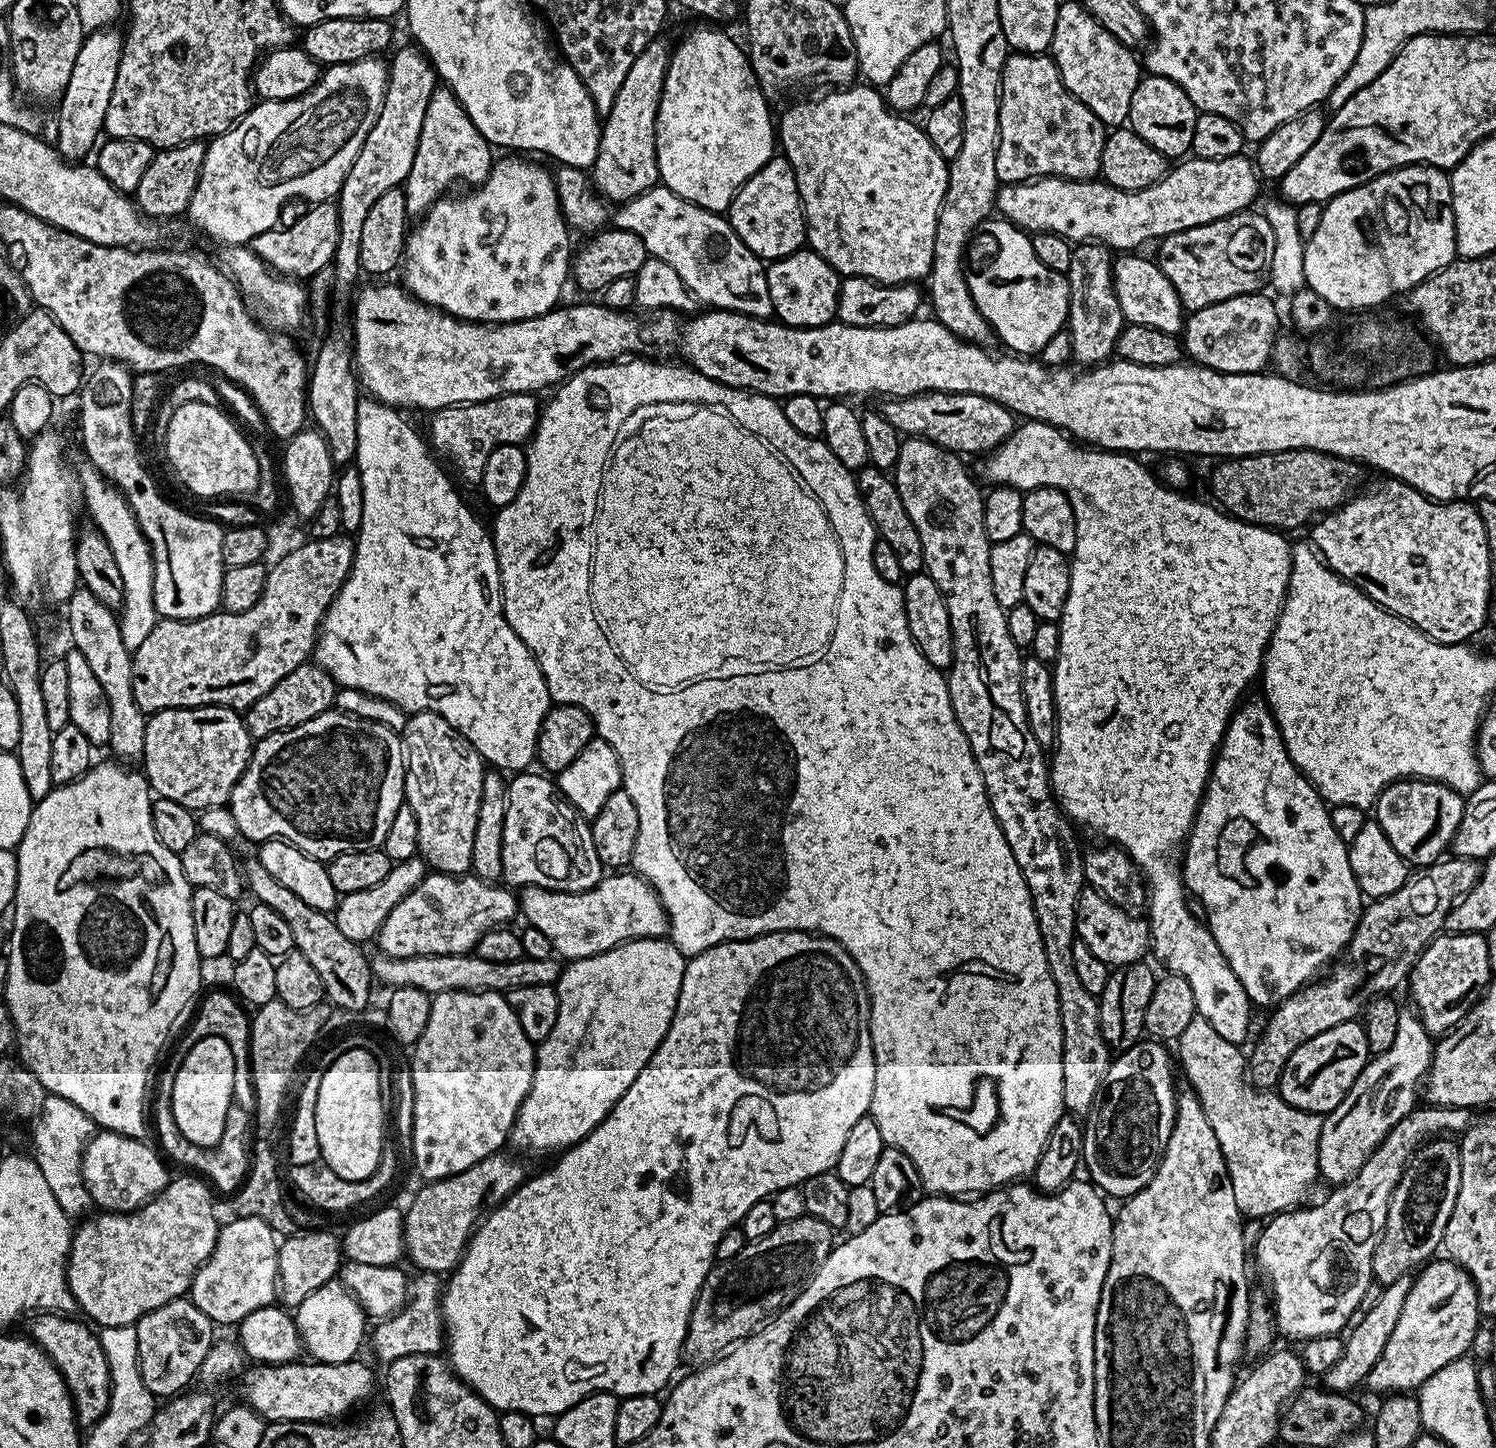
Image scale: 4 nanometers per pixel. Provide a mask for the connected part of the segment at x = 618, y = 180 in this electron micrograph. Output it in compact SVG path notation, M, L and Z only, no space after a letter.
M664 38L650 41L646 50L634 58L634 66L630 66L626 73L626 82L622 82L622 90L618 90L610 114L603 117L600 149L598 158L592 161L590 180L609 201L633 200L646 190L657 187L660 171L656 161L656 115L669 55L670 44Z

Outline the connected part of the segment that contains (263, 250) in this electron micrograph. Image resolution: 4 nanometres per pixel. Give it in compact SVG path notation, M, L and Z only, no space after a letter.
M316 202L289 228L277 226L258 234L250 245L252 252L273 272L285 278L311 278L322 266L332 263L338 246L338 210L335 203Z

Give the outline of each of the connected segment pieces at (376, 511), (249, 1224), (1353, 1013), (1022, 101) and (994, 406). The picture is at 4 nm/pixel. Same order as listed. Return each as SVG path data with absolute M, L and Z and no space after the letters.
M362 398L358 404L358 450L354 467L360 472L362 482L361 526L354 536L356 553L350 574L344 579L344 584L338 590L334 602L324 613L324 623L321 624L316 637L314 660L322 670L333 676L340 688L362 690L366 694L377 696L398 706L405 714L433 712L446 718L446 722L457 728L493 769L503 770L508 774L519 774L533 767L538 734L554 701L548 692L546 678L534 654L530 654L522 638L514 634L514 630L504 617L504 598L500 595L496 546L492 543L489 529L482 521L476 520L475 514L464 505L463 498L456 493L456 488L452 485L453 477L436 465L437 457L430 451L425 437L421 433L420 437L400 416L403 415L392 405L371 398Z
M237 1216L229 1219L229 1224L219 1229L216 1234L216 1245L208 1261L196 1271L192 1279L190 1299L202 1314L210 1317L213 1325L231 1324L236 1326L248 1314L254 1313L260 1307L271 1305L278 1296L278 1236L262 1218L246 1218Z
M1449 855L1421 867L1420 876L1409 875L1404 885L1394 890L1394 894L1373 899L1369 903L1372 905L1361 911L1360 921L1348 947L1331 965L1332 973L1313 979L1271 1009L1272 1017L1264 1033L1257 1038L1252 1056L1250 1052L1252 1084L1259 1089L1275 1089L1290 1054L1294 1054L1302 1042L1310 1042L1310 1038L1322 1034L1322 1030L1330 1030L1330 1026L1357 1019L1369 1001L1381 994L1391 993L1391 988L1399 984L1401 987L1425 946L1435 936L1441 935L1448 911L1476 885L1480 869L1477 861Z
M1017 52L1009 55L1002 70L1002 82L1000 83L1000 141L998 142L998 162L996 163L996 179L1001 185L1023 184L1029 180L1046 176L1058 176L1062 180L1092 180L1100 171L1102 162L1102 146L1106 135L1106 126L1081 100L1075 100L1066 90L1066 86L1060 77L1060 71L1055 60L1048 54L1029 54Z
M920 392L917 396L888 398L882 415L905 437L928 440L948 452L991 453L1011 438L1018 427L1017 417L997 400L965 392Z

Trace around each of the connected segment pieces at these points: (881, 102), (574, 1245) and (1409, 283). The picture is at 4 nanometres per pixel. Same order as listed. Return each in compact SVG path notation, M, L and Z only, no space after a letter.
M860 82L855 86L828 90L817 96L820 96L817 100L804 100L801 104L794 104L778 116L778 144L779 147L780 144L784 147L782 155L790 162L794 178L798 182L800 204L804 207L807 247L817 252L841 277L865 276L880 284L910 284L923 281L932 271L936 223L948 185L949 161L944 160L942 154L938 154L938 150L934 150L934 142L930 142L919 123L915 124L907 115L893 112L883 95L867 83Z
M771 932L765 936L755 936L753 940L727 940L724 944L716 944L710 950L691 957L684 965L682 990L676 1003L676 1013L670 1022L670 1030L664 1035L662 1042L656 1047L654 1054L638 1074L638 1078L634 1078L634 1082L626 1090L626 1094L622 1094L620 1101L609 1110L606 1119L589 1136L582 1138L572 1147L563 1149L555 1157L557 1160L553 1168L548 1168L545 1172L538 1173L537 1176L529 1175L515 1192L510 1193L500 1204L495 1205L479 1221L478 1227L472 1233L463 1256L460 1257L459 1264L447 1277L449 1280L446 1280L442 1288L446 1359L452 1371L472 1391L483 1398L489 1406L495 1408L497 1413L522 1412L525 1416L533 1418L539 1418L539 1416L555 1418L560 1413L570 1410L570 1406L574 1406L584 1396L591 1396L594 1392L610 1392L617 1398L637 1396L638 1394L654 1396L663 1393L669 1387L668 1379L675 1374L676 1367L679 1366L680 1360L682 1361L684 1342L690 1336L692 1309L696 1307L696 1295L700 1292L700 1287L704 1284L708 1271L714 1266L716 1247L722 1234L726 1234L731 1228L737 1227L747 1211L760 1200L768 1200L769 1197L784 1188L803 1185L804 1181L814 1178L814 1174L822 1174L835 1169L838 1154L842 1154L842 1146L846 1142L846 1134L850 1134L850 1130L854 1127L854 1122L858 1122L858 1118L869 1115L872 1107L872 1095L874 1094L875 1069L874 1050L868 1029L868 987L864 984L864 976L858 970L854 958L850 958L848 951L836 940L829 940L826 936L810 932Z
M1408 164L1405 168L1395 168L1392 172L1374 178L1369 184L1358 186L1354 190L1346 190L1338 194L1333 200L1323 205L1324 213L1318 222L1318 230L1314 230L1312 237L1304 246L1304 283L1313 288L1334 310L1340 308L1376 308L1387 302L1391 296L1406 294L1414 286L1421 284L1427 276L1433 276L1453 260L1457 259L1456 223L1452 209L1452 181L1449 173L1442 168L1434 168L1430 164Z

